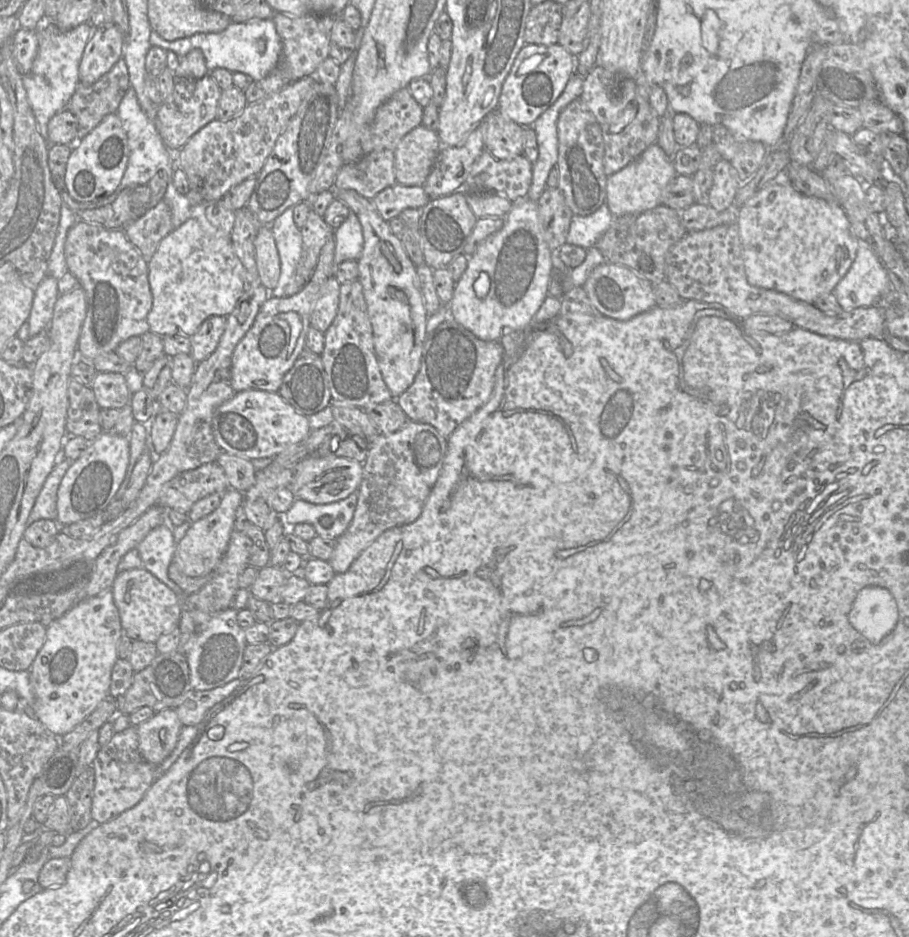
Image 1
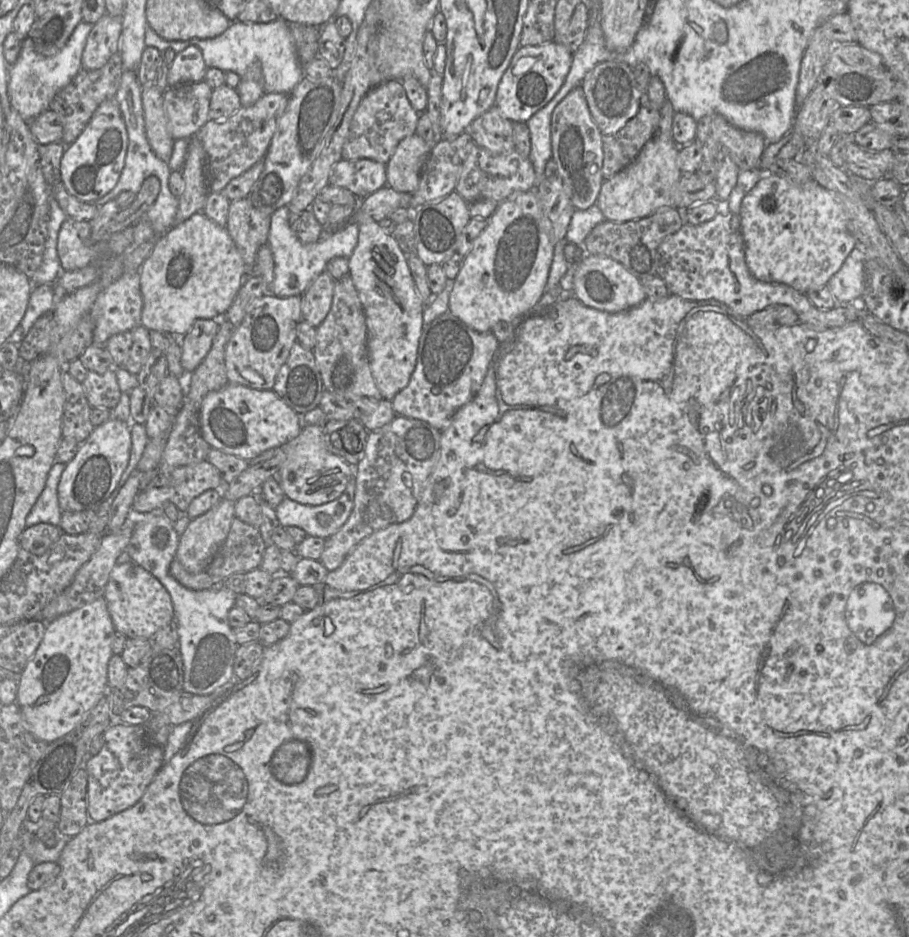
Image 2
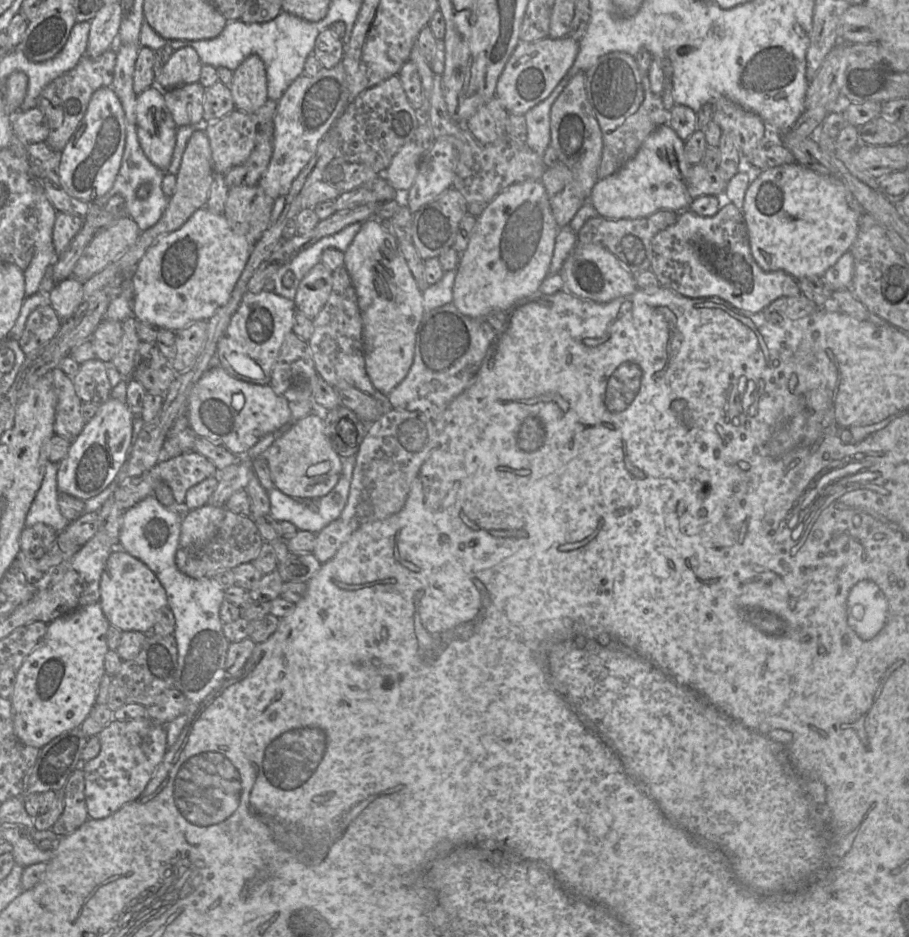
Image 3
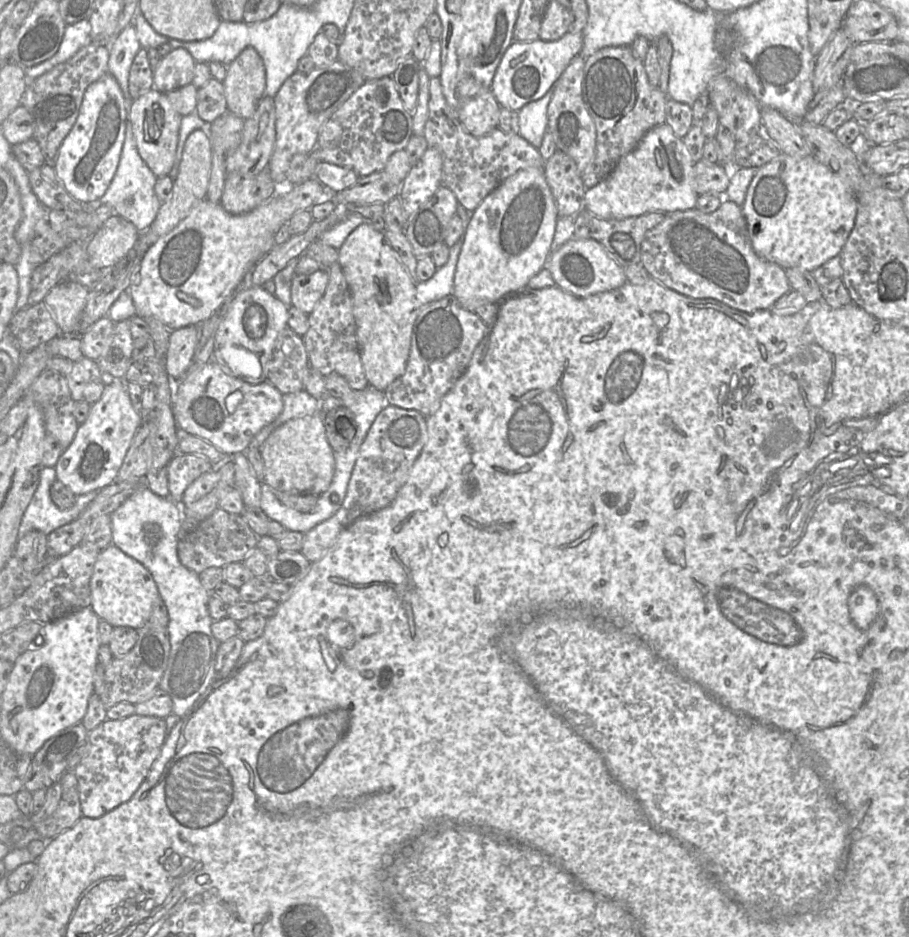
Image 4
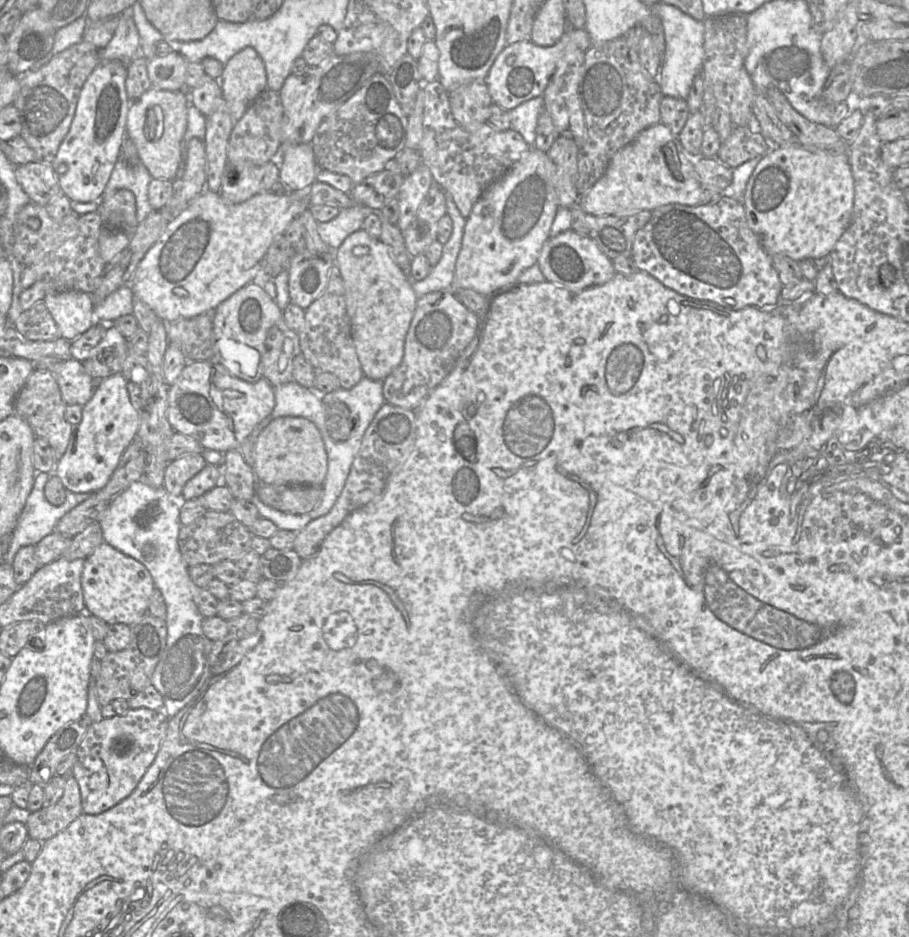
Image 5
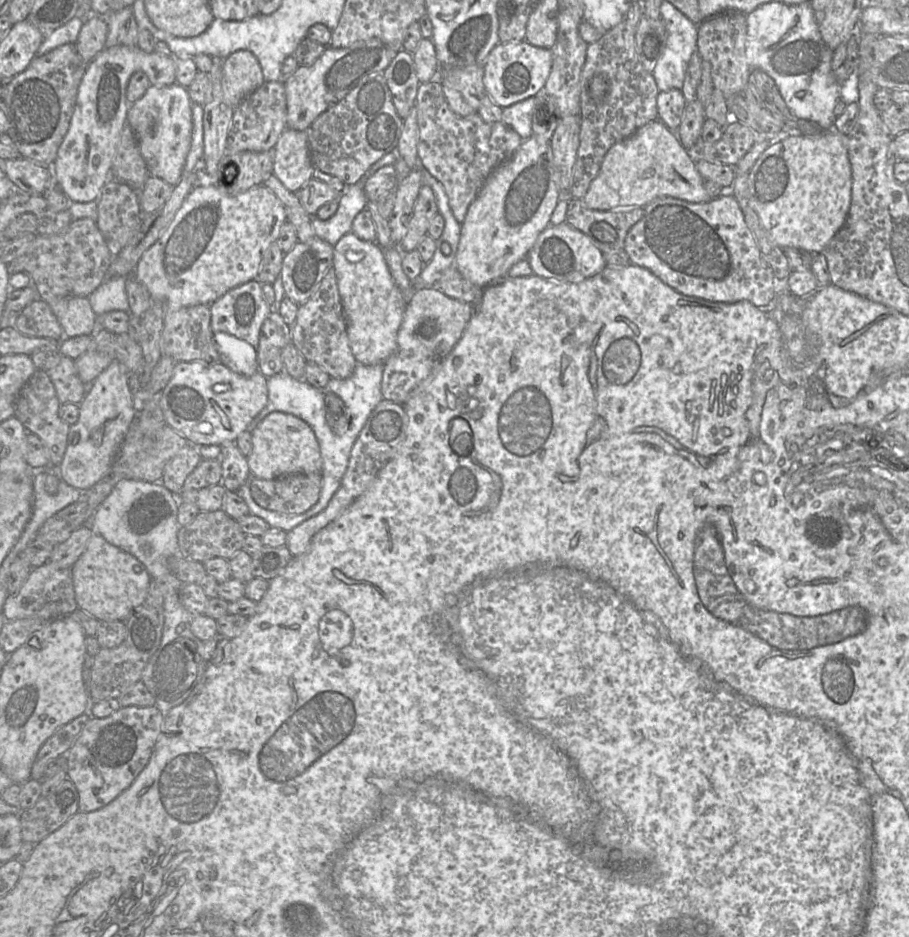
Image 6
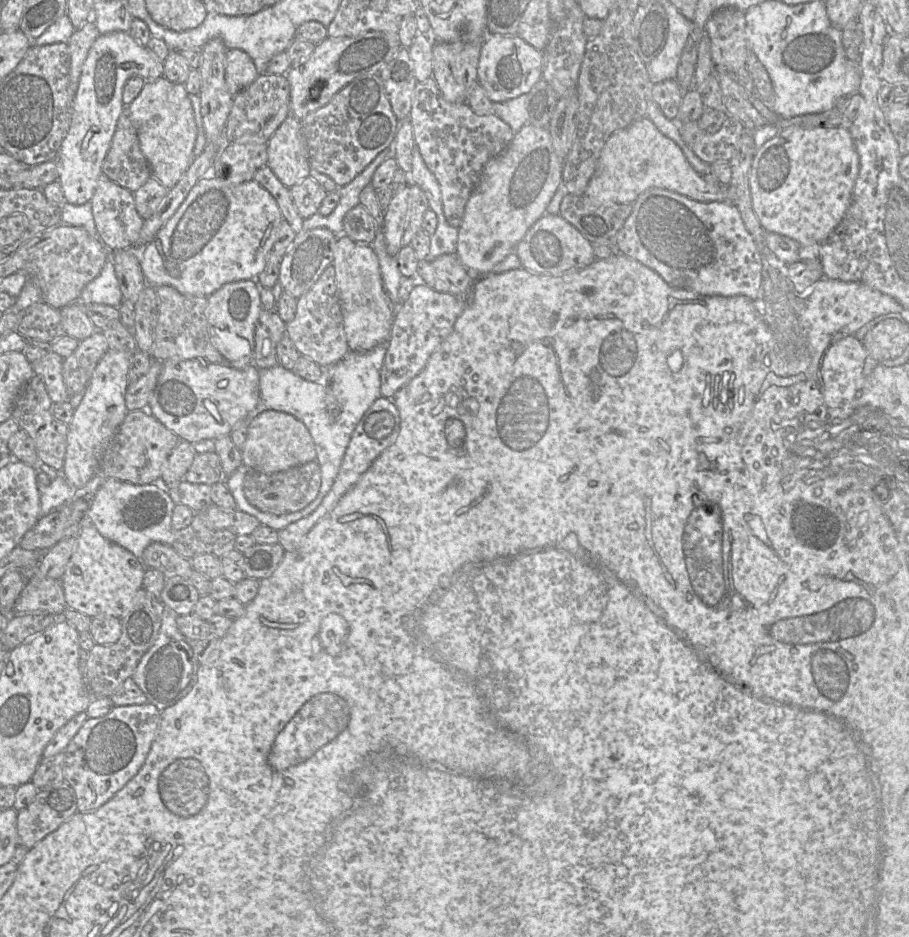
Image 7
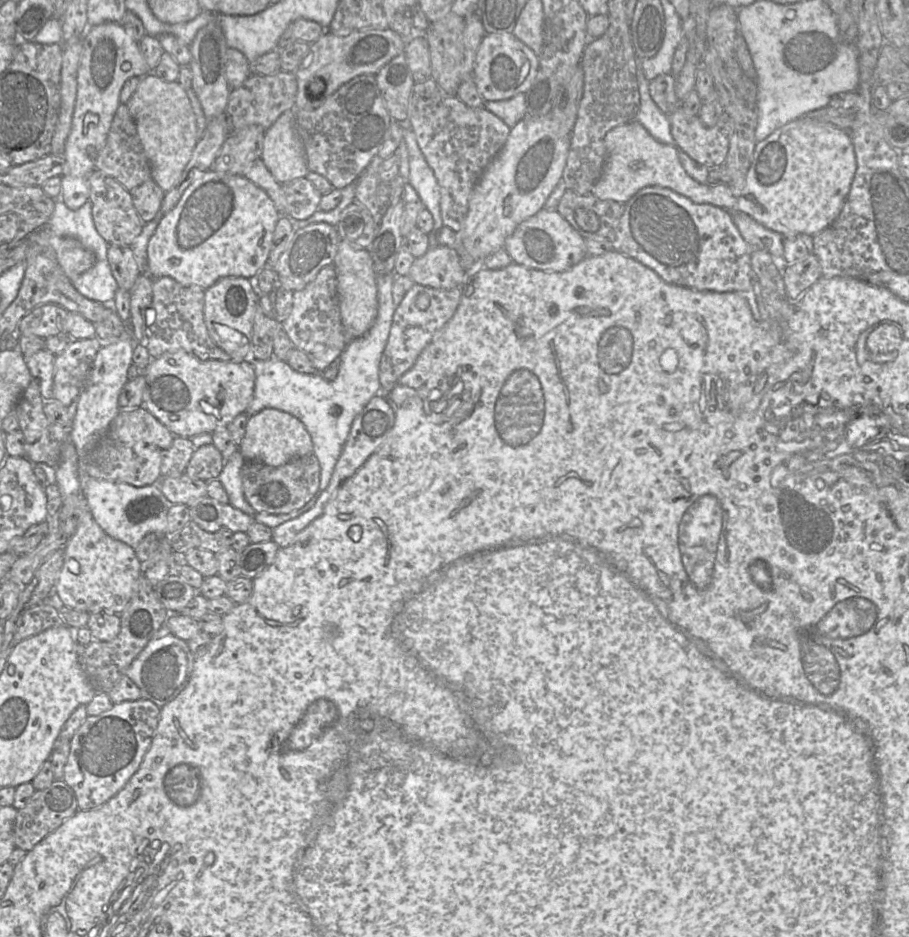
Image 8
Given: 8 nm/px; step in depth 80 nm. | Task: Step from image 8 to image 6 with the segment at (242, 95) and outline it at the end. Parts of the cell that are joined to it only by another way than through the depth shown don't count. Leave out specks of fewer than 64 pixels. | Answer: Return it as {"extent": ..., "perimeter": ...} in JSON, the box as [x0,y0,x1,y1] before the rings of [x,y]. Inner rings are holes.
{"extent":[227,80,287,152],"perimeter":[[[284,80],[264,82],[234,109],[227,137],[227,152],[272,151],[287,128],[287,105]]]}

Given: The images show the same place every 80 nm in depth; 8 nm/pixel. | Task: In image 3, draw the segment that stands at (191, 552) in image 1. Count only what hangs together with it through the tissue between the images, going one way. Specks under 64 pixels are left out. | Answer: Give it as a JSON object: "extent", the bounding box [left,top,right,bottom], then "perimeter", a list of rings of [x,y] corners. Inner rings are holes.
{"extent":[180,504,225,547],"perimeter":[[[206,504],[190,511],[182,520],[180,547],[202,546],[211,540],[224,518],[225,510],[225,506]]]}

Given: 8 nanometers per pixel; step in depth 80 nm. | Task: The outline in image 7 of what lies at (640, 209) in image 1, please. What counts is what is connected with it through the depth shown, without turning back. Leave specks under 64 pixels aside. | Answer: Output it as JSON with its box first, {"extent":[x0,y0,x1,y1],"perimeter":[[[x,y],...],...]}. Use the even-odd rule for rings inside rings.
{"extent":[585,117,729,204],"perimeter":[[[647,117],[634,121],[629,126],[614,132],[606,141],[597,164],[596,171],[585,191],[585,197],[592,203],[632,204],[640,194],[650,188],[662,188],[677,192],[699,202],[727,202],[729,190],[727,186],[714,187],[704,181],[688,162],[681,148],[666,137]]]}

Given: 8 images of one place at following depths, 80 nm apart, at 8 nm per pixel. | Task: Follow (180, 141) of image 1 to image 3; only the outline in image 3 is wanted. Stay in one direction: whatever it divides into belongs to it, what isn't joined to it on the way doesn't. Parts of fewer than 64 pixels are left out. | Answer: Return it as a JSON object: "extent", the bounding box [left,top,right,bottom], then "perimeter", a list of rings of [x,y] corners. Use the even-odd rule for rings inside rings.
{"extent":[164,82,205,127],"perimeter":[[[199,82],[185,84],[164,92],[164,99],[177,127],[201,125],[205,87]]]}

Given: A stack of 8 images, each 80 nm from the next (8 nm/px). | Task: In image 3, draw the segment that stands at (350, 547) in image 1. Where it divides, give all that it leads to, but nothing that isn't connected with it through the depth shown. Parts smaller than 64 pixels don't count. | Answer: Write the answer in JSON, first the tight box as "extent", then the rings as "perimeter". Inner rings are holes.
{"extent":[312,408,436,566],"perimeter":[[[391,408],[369,425],[356,455],[347,504],[336,520],[316,534],[312,554],[322,566],[362,525],[387,518],[404,506],[421,466],[436,444],[433,420],[418,411]]]}

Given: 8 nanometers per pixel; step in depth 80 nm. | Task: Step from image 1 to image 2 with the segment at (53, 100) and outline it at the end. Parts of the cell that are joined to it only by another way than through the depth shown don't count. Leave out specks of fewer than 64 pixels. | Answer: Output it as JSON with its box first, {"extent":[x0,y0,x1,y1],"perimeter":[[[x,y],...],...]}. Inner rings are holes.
{"extent":[8,21,92,122],"perimeter":[[[81,21],[69,37],[65,46],[54,56],[44,56],[35,50],[30,37],[23,40],[20,54],[15,63],[8,69],[8,96],[12,107],[27,122],[30,122],[42,112],[49,110],[55,95],[66,87],[82,68],[82,54],[86,46],[88,34],[92,26],[89,22]]]}

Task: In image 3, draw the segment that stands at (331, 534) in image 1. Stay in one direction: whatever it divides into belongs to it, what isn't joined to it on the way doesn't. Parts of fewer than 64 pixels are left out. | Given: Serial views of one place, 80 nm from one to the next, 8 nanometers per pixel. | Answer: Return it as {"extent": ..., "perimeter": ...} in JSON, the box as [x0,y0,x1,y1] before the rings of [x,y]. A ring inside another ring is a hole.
{"extent":[267,455,356,534],"perimeter":[[[356,455],[340,458],[340,460],[342,462],[342,472],[337,484],[327,495],[316,499],[316,502],[311,505],[304,505],[296,499],[283,494],[277,488],[267,491],[271,517],[277,522],[287,521],[292,523],[298,530],[309,531],[314,534],[317,534],[329,523],[336,520],[348,501],[353,471],[356,465]]]}

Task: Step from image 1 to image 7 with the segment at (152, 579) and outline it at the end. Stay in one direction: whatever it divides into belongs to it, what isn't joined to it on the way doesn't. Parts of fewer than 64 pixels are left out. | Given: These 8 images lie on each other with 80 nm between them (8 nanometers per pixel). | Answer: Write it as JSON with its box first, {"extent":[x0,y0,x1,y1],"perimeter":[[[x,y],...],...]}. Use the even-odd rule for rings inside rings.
{"extent":[61,523,145,618],"perimeter":[[[91,523],[84,525],[77,538],[76,548],[61,577],[67,608],[89,617],[113,616],[121,618],[131,607],[133,599],[143,587],[145,566],[140,559],[124,547],[106,539]]]}

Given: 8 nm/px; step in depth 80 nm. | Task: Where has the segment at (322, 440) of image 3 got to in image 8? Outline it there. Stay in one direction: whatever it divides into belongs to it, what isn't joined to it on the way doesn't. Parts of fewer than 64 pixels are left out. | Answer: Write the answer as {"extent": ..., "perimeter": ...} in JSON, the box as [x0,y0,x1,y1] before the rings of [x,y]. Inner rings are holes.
{"extent":[239,408,313,467],"perimeter":[[[267,408],[248,418],[239,451],[245,460],[278,467],[294,458],[312,454],[313,444],[304,425],[297,418],[278,409]]]}

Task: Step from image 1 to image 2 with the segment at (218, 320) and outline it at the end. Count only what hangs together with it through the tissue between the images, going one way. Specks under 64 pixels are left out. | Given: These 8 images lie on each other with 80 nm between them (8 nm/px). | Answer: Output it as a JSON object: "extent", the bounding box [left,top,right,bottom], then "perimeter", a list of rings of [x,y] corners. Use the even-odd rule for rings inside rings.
{"extent":[177,319,219,372],"perimeter":[[[197,319],[177,344],[181,347],[181,365],[185,372],[193,372],[212,347],[219,324],[215,319]]]}

